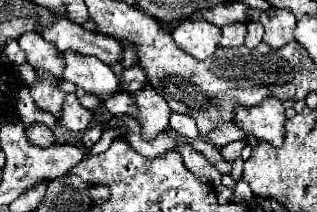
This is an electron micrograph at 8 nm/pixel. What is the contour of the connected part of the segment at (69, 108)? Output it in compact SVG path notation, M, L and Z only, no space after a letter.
M67 94L61 116L59 116L59 124L65 126L67 130L79 132L89 128L89 122L91 122L91 112L79 104L75 94Z

